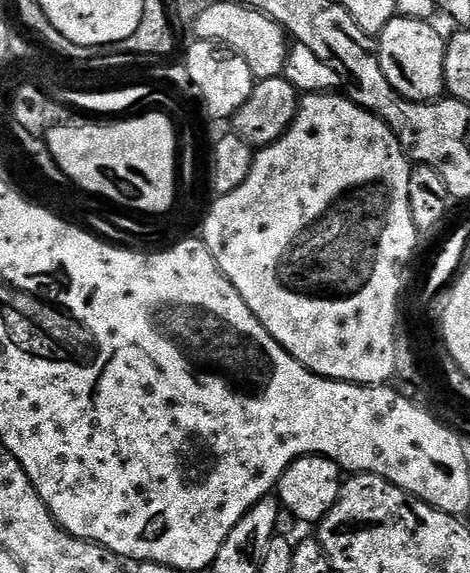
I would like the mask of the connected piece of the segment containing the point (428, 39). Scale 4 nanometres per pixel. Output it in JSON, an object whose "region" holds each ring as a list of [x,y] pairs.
{"region":[[[394,16],[375,42],[375,53],[383,68],[383,76],[407,100],[412,102],[436,102],[445,94],[443,80],[443,56],[446,39],[436,30],[433,22],[411,20]]]}

